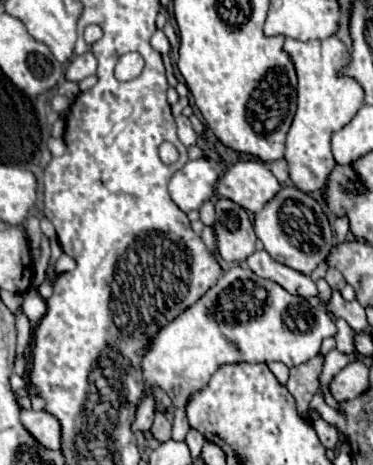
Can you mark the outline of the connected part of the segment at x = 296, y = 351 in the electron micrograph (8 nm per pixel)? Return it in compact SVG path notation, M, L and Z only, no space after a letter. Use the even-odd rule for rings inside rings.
M232 266L200 300L148 340L140 360L144 390L158 386L172 398L176 408L172 438L184 440L190 430L184 412L186 400L192 392L202 390L220 366L232 362L284 362L294 368L314 358L322 340L334 334L334 320L322 304L314 308L308 300L288 294L280 284L254 276L250 268Z

